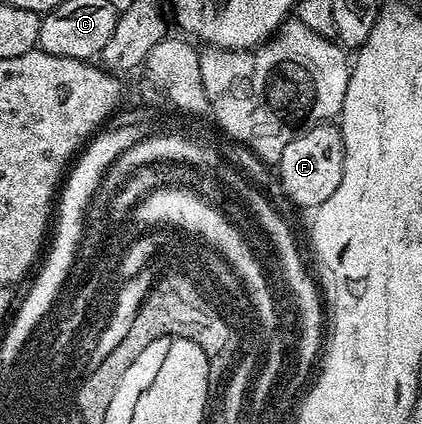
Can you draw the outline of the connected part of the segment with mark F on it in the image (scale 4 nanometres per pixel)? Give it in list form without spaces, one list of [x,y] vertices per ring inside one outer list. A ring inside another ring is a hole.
[[[315,123],[302,131],[296,132],[291,138],[291,142],[281,151],[281,159],[277,162],[279,169],[279,181],[283,184],[283,189],[287,192],[287,197],[295,205],[300,205],[303,209],[314,211],[319,208],[333,191],[341,183],[343,174],[343,130],[335,123]]]

